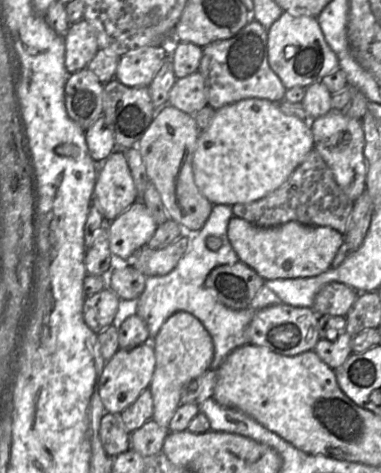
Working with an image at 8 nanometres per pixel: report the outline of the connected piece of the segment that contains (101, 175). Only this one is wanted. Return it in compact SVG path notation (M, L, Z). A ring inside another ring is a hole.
M115 149L98 166L93 204L111 222L139 199L125 151Z

